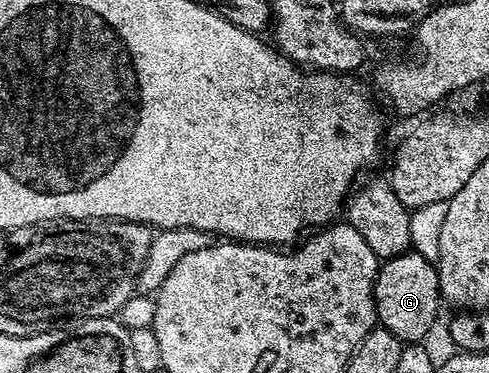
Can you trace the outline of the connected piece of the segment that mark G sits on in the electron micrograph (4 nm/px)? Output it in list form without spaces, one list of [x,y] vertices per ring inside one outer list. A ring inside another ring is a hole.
[[[415,250],[386,260],[375,278],[375,317],[383,327],[404,345],[419,345],[431,331],[441,308],[439,268]]]

